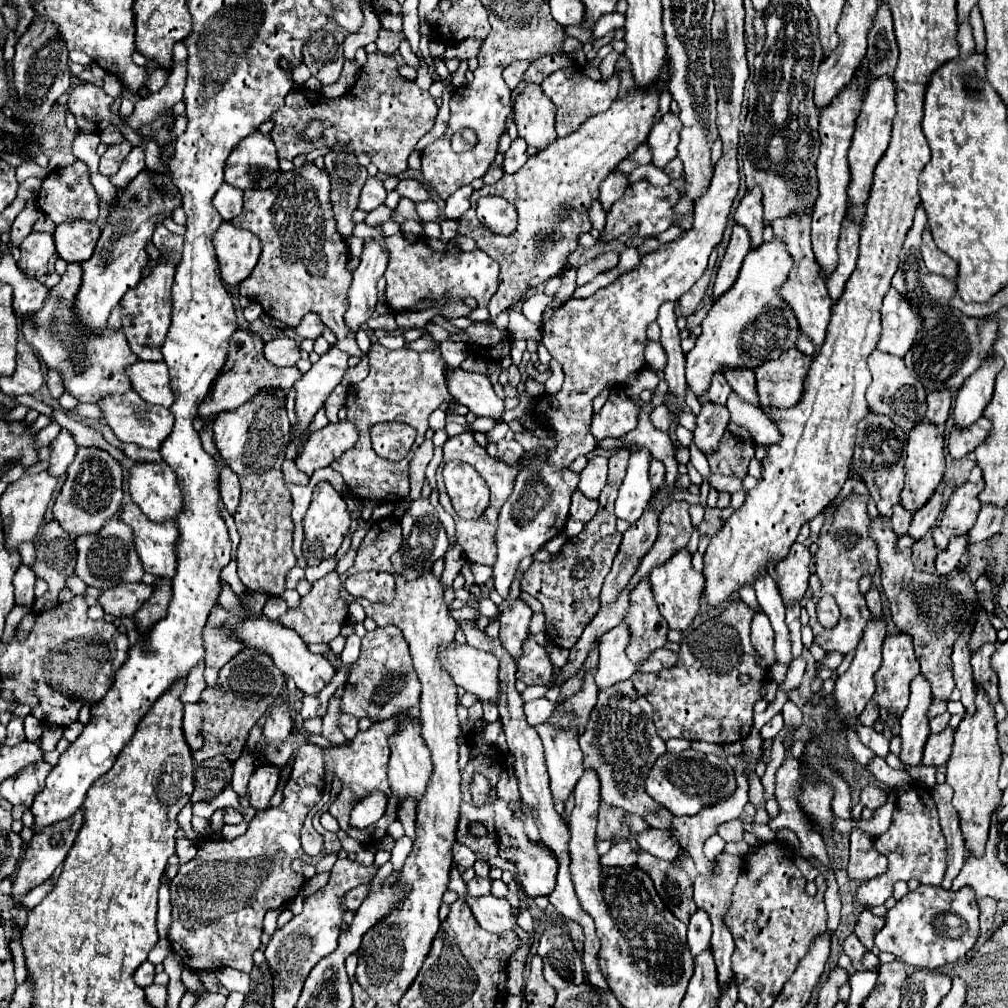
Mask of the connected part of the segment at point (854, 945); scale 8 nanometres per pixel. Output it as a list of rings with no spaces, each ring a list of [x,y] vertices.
[[[851,933],[851,935],[845,939],[845,943],[843,943],[843,951],[851,957],[853,963],[857,963],[857,961],[861,961],[861,957],[863,957],[863,953],[865,953],[867,949],[865,949],[863,943],[857,939],[857,935]]]

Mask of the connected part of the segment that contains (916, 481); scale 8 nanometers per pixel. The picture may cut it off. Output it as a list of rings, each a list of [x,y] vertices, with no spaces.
[[[921,421],[913,431],[909,431],[909,443],[907,443],[907,457],[905,457],[905,487],[901,491],[901,505],[909,511],[917,511],[927,503],[927,499],[935,493],[937,485],[943,479],[945,471],[945,455],[943,455],[945,439],[939,433],[935,423]]]

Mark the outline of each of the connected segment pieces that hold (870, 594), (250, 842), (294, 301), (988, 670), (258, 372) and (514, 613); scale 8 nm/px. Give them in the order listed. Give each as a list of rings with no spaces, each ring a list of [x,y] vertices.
[[[869,589],[864,595],[868,609],[870,610],[872,616],[881,617],[883,615],[883,608],[881,603],[880,592],[877,589]]]
[[[293,731],[291,737],[295,743],[295,761],[283,789],[283,803],[259,811],[247,831],[233,841],[201,839],[197,855],[183,863],[169,883],[173,919],[167,937],[171,949],[189,969],[219,971],[235,967],[251,971],[255,967],[253,953],[261,945],[265,913],[295,899],[305,883],[305,877],[291,869],[291,861],[295,857],[311,865],[319,861],[319,857],[309,857],[301,849],[299,831],[309,809],[321,801],[325,789],[323,749],[299,731]]]
[[[305,163],[299,169],[281,173],[277,183],[265,191],[245,191],[243,213],[231,221],[235,227],[255,233],[261,241],[261,257],[249,275],[239,285],[239,293],[259,303],[265,315],[281,321],[287,327],[297,327],[301,319],[315,311],[323,323],[337,335],[337,347],[351,357],[363,359],[355,331],[345,327],[345,295],[353,281],[347,271],[349,247],[337,235],[333,205],[329,203],[329,173],[315,163]]]
[[[985,643],[981,645],[973,657],[971,657],[971,667],[973,667],[973,677],[975,677],[975,683],[981,685],[989,699],[991,699],[991,705],[995,705],[999,701],[999,691],[997,691],[997,673],[993,673],[993,667],[991,667],[991,655],[995,653],[999,643]]]
[[[237,329],[233,333],[231,345],[229,345],[229,357],[227,357],[227,363],[231,363],[231,365],[229,365],[229,369],[225,369],[217,377],[211,393],[199,405],[199,417],[201,419],[207,421],[209,417],[217,415],[219,411],[235,409],[237,405],[243,405],[249,399],[247,395],[255,395],[261,389],[283,389],[283,391],[287,391],[293,387],[293,383],[297,379],[303,377],[303,373],[295,365],[293,367],[273,367],[273,363],[269,363],[263,355],[263,345],[265,345],[263,339],[249,329]]]
[[[517,599],[513,605],[509,605],[507,609],[501,611],[499,639],[501,639],[501,645],[511,653],[511,657],[515,661],[521,657],[523,643],[529,637],[531,615],[533,615],[533,611],[521,599]]]

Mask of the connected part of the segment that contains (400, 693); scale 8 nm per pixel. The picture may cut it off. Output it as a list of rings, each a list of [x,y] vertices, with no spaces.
[[[395,625],[377,627],[375,631],[363,637],[361,655],[351,667],[341,709],[343,713],[351,713],[359,719],[369,717],[373,721],[383,721],[399,713],[405,713],[411,707],[417,707],[419,693],[421,693],[421,683],[417,679],[417,671],[413,671],[409,645],[405,643],[401,629]]]

